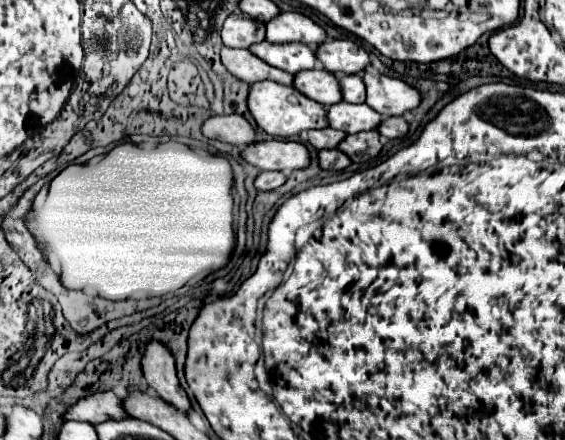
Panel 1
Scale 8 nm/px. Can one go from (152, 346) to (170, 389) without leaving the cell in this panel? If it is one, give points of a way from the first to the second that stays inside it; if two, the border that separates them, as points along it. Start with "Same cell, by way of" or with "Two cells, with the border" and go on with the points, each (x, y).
Same cell, by way of (164, 384)

